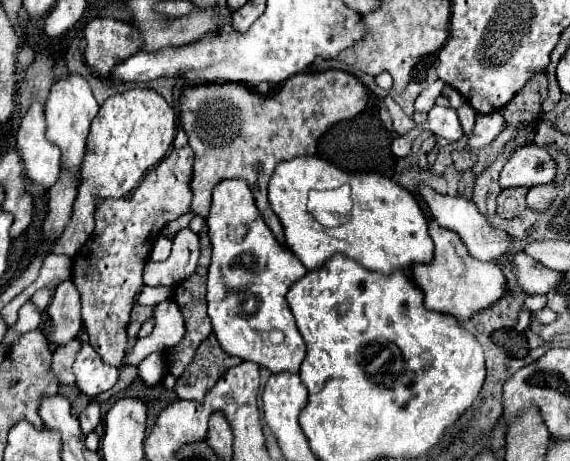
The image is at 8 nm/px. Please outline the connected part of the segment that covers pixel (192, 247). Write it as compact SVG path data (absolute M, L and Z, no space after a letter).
M181 228L173 236L173 248L171 256L165 262L153 262L147 260L147 266L143 270L143 282L145 286L173 286L177 282L183 282L195 272L199 260L199 238L193 230Z

